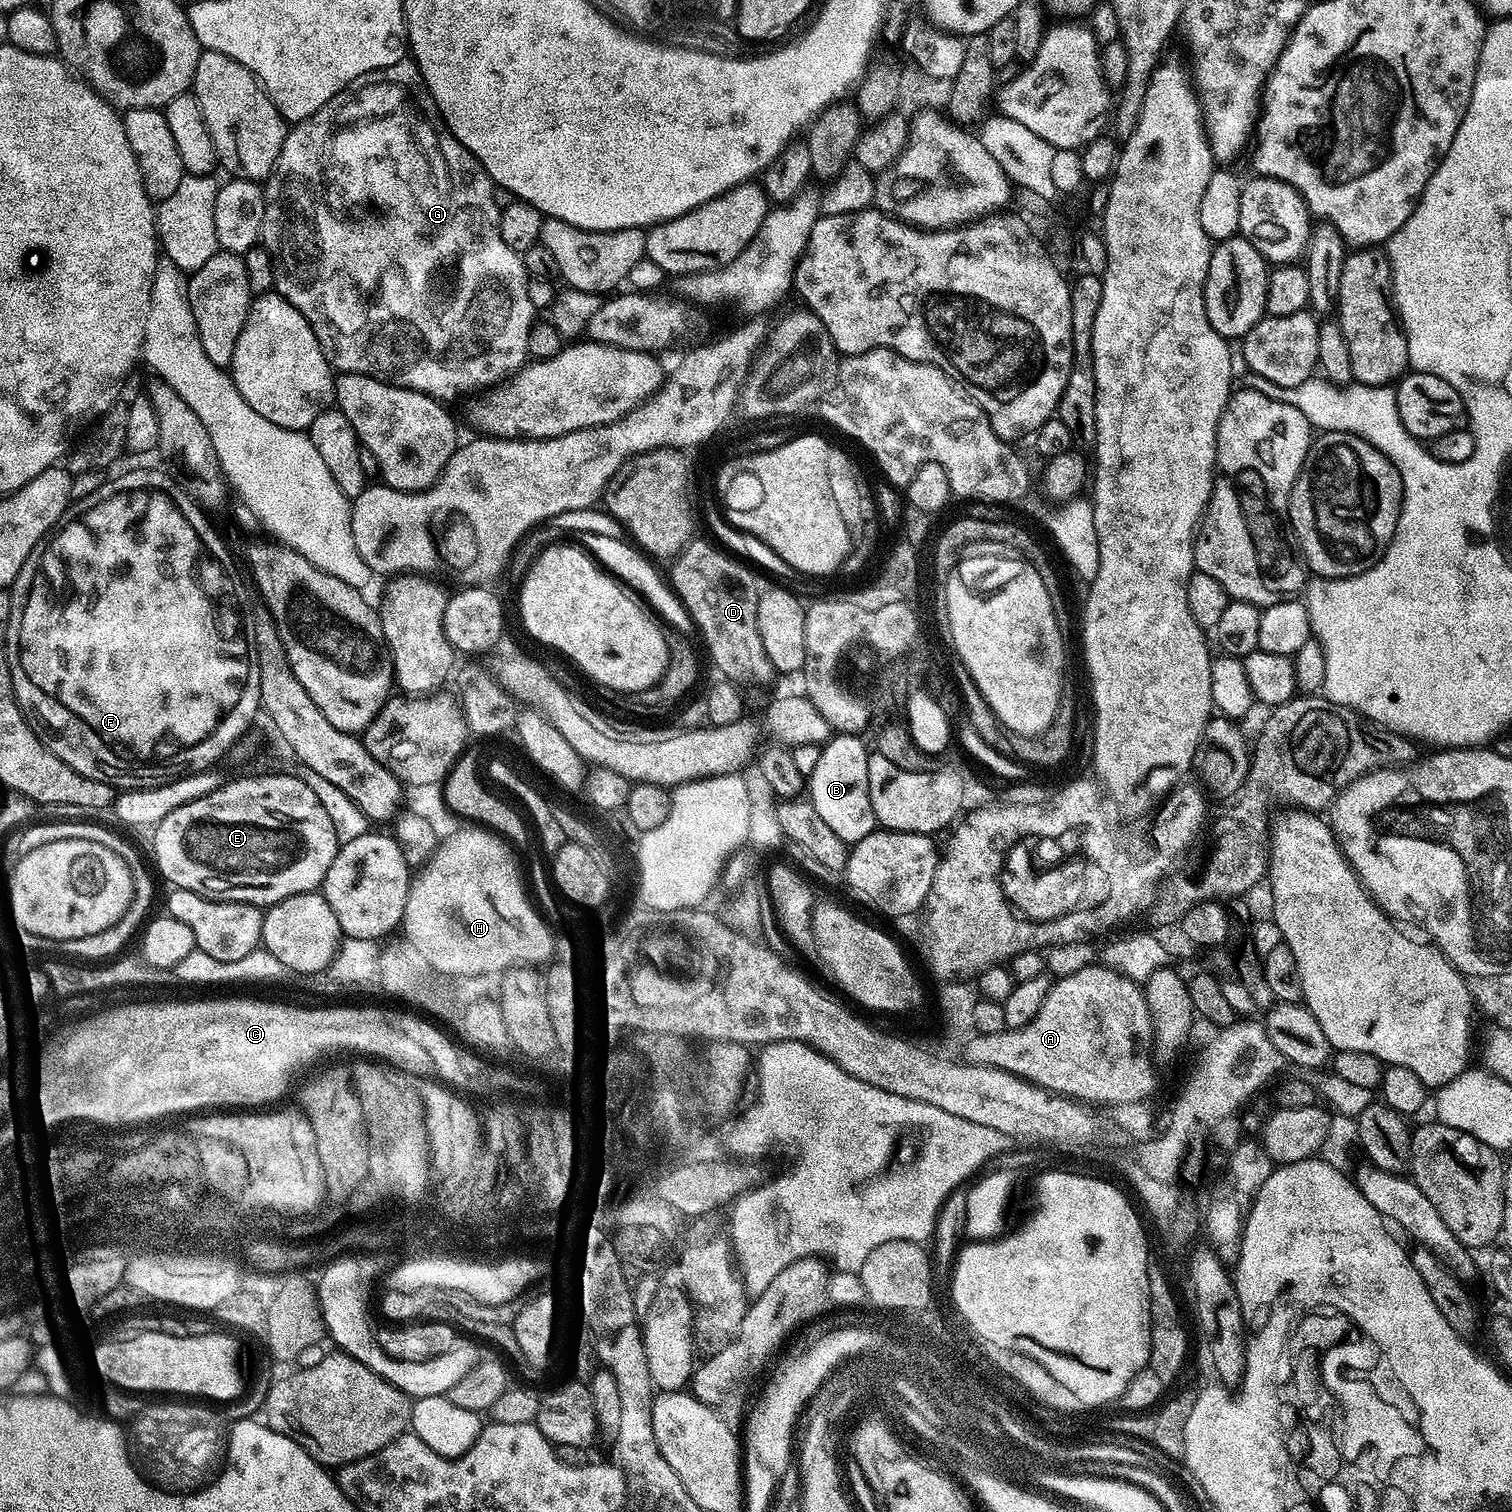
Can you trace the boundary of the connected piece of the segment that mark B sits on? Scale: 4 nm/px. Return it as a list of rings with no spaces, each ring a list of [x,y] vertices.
[[[856,734],[833,735],[832,739],[821,747],[818,766],[814,766],[806,784],[807,795],[814,808],[818,810],[818,814],[822,814],[822,820],[830,826],[830,830],[834,830],[834,834],[838,834],[838,838],[842,838],[849,846],[866,838],[878,828],[876,815],[870,806],[870,782],[866,778],[866,762],[870,748],[869,745],[864,745],[860,739],[861,737]]]

